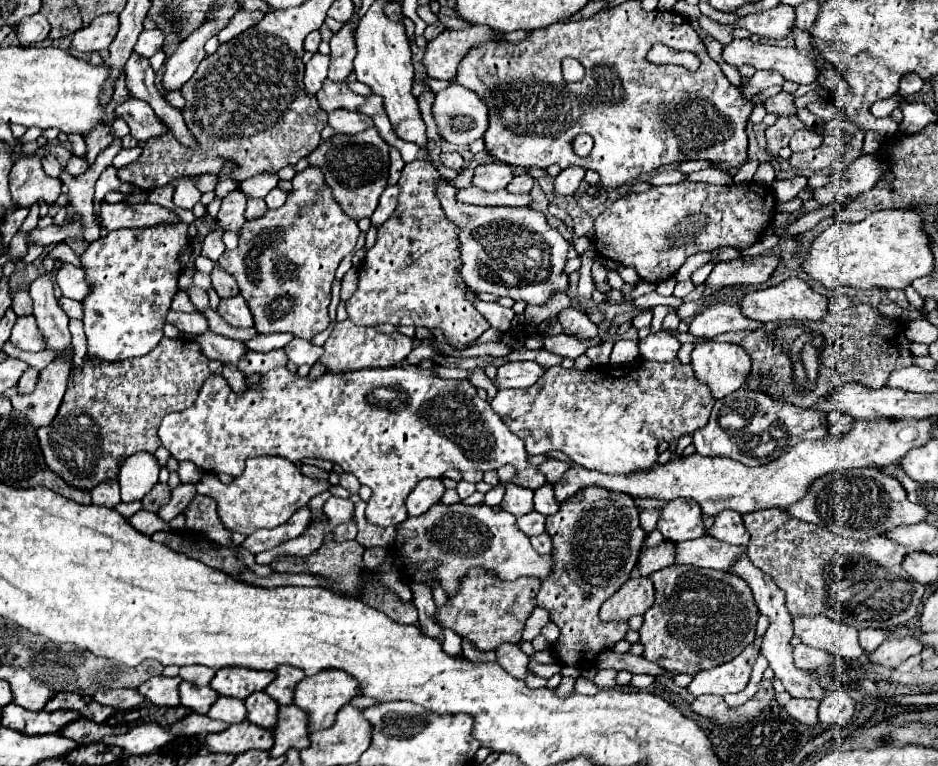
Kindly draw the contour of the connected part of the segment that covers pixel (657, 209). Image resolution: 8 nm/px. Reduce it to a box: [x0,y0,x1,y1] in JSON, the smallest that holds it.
[594,182,776,282]

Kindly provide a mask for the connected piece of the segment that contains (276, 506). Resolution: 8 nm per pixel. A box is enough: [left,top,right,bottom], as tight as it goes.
[196,456,328,534]

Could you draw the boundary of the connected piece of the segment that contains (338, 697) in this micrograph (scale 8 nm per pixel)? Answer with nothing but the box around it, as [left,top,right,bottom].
[294,670,358,732]

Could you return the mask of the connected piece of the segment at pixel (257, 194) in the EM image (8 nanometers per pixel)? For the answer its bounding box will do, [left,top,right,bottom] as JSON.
[240,172,278,198]

